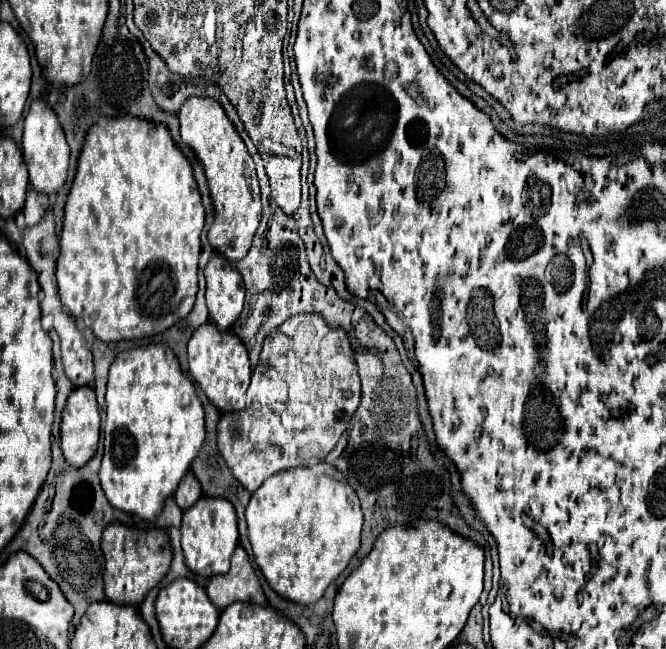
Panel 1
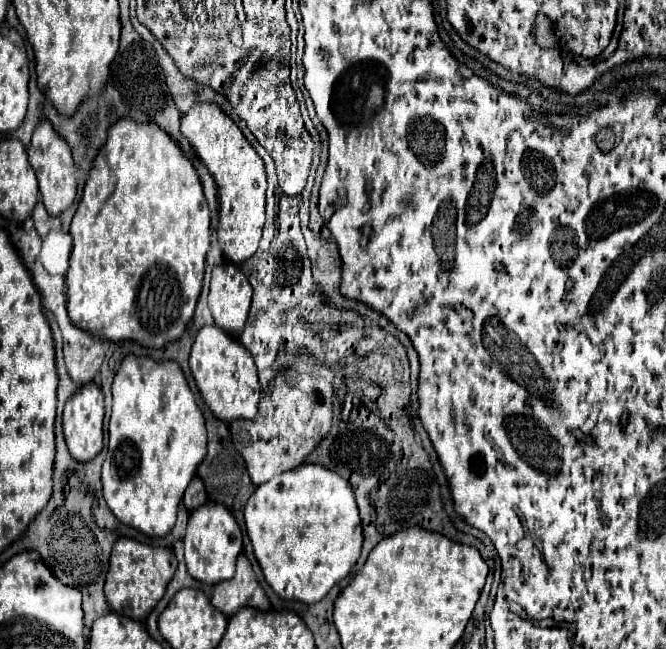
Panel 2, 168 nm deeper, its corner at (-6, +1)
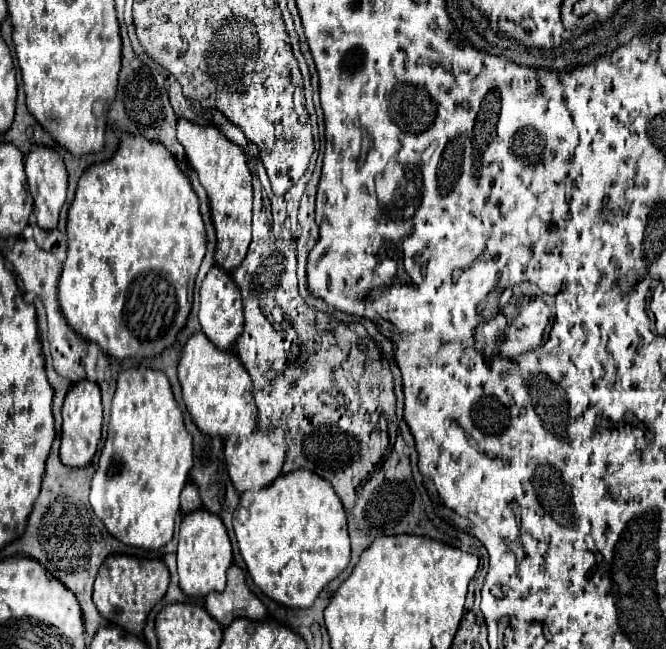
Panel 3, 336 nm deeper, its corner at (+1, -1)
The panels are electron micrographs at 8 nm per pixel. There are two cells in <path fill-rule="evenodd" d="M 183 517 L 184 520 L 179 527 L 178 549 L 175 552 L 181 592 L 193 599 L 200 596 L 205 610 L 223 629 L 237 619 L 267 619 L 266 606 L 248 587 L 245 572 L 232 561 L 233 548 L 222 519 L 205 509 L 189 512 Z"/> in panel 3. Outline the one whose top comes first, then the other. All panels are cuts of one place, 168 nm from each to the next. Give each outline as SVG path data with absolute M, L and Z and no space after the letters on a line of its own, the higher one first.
M205 509L195 510L183 516L179 527L177 555L177 573L181 592L196 599L212 592L222 592L227 583L227 570L233 563L232 546L228 531L222 519Z
M232 563L227 570L227 583L222 592L212 592L203 599L207 610L226 629L237 619L265 620L268 618L267 608L248 587L245 572Z

